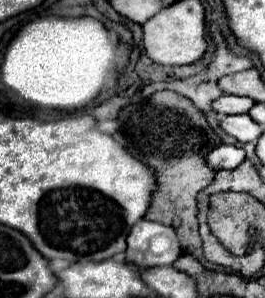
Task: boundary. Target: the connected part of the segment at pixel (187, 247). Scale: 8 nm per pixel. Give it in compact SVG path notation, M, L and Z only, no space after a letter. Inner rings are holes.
M157 91L141 103L123 107L119 113L119 131L133 141L139 151L139 159L155 169L155 177L159 181L145 219L173 225L183 253L189 253L205 267L211 267L211 263L205 261L201 251L197 193L215 179L217 171L207 165L205 153L209 153L211 147L223 145L221 137L211 129L203 111L199 111L187 97L175 91Z

